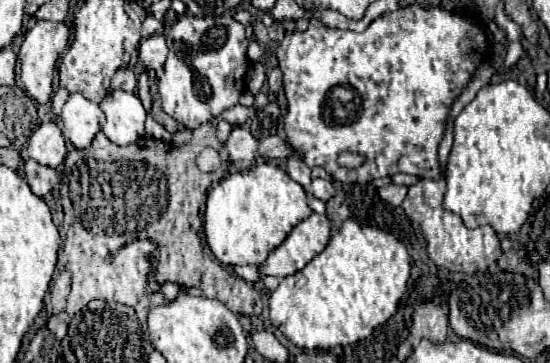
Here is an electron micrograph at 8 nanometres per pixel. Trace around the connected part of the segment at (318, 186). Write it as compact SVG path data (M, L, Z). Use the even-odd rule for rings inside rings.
M313 179L311 183L311 193L321 199L321 201L329 201L335 195L335 187L331 179Z

